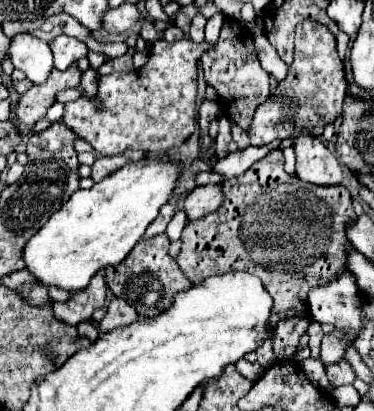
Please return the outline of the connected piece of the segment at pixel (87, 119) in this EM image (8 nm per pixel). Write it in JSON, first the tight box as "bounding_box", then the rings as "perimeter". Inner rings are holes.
{"bounding_box":[62,39,210,155],"perimeter":[[[158,39],[150,49],[148,63],[132,73],[110,73],[100,77],[98,85],[98,99],[104,103],[104,109],[96,109],[94,99],[80,97],[72,103],[66,103],[62,121],[70,127],[80,139],[88,141],[98,155],[118,155],[126,149],[136,149],[144,153],[166,153],[170,149],[180,147],[194,131],[194,107],[196,107],[196,75],[198,75],[198,59],[210,45],[206,43],[192,43],[190,39],[182,39],[178,43],[168,43]]]}

